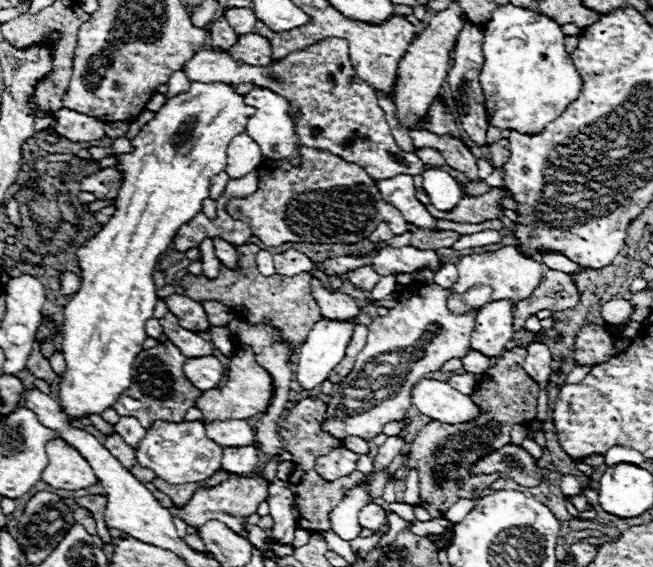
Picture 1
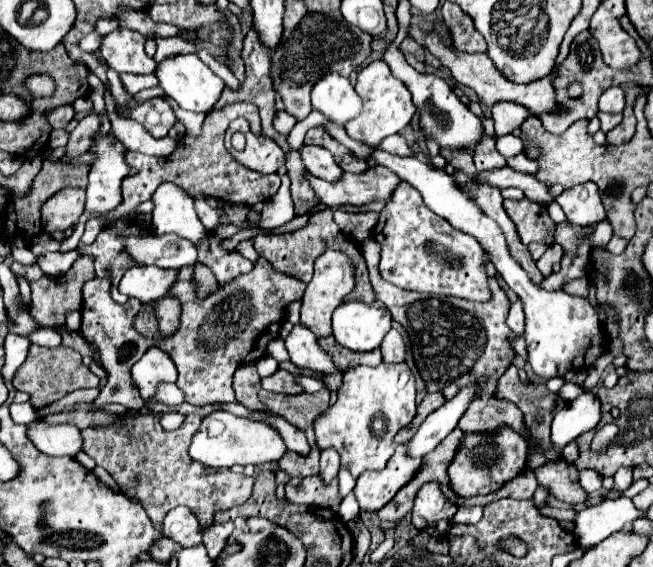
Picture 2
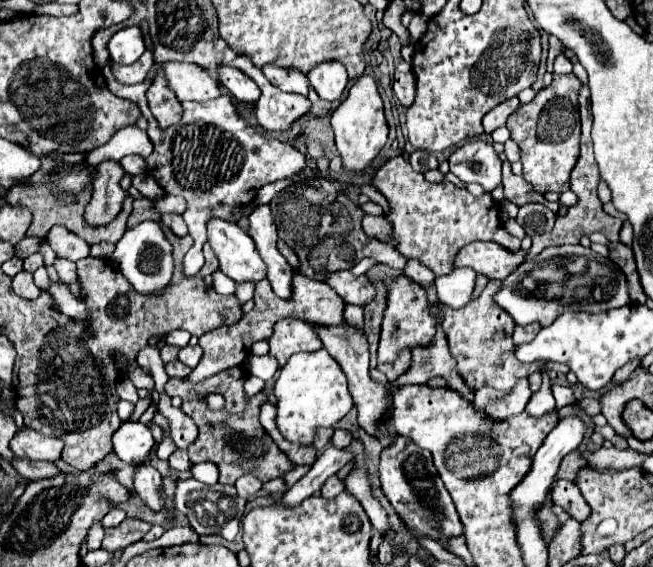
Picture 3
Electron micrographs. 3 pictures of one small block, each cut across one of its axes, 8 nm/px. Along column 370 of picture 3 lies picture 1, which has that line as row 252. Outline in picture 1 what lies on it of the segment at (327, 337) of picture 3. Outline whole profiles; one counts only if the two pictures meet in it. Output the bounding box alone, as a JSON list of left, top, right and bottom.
[372,246,442,276]

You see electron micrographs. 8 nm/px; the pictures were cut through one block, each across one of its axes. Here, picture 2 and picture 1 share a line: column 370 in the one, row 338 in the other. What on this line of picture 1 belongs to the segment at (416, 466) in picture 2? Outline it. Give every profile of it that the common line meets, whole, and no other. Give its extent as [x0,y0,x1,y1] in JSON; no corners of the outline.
[470,300,512,358]

